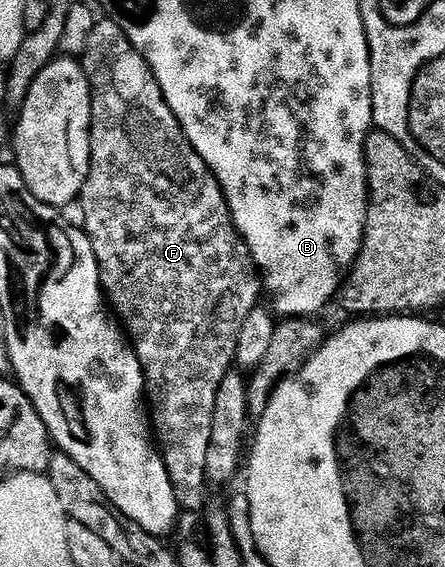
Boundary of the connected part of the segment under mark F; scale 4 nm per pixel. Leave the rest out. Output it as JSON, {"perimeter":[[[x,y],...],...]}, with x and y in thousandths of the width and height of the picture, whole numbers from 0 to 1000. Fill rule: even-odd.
{"perimeter":[[[245,32],[222,34],[213,41],[207,60],[198,65],[193,93],[180,102],[180,111],[193,125],[207,159],[207,215],[211,217],[202,231],[202,298],[180,347],[180,358],[189,363],[189,392],[193,393],[189,407],[211,436],[220,474],[229,478],[229,511],[236,527],[254,556],[279,573],[297,601],[297,612],[310,624],[310,635],[319,640],[319,656],[328,661],[324,698],[333,707],[335,732],[342,735],[342,762],[351,771],[353,788],[364,799],[369,822],[378,829],[378,843],[391,852],[400,894],[411,905],[445,901],[452,905],[467,889],[463,817],[467,815],[467,787],[476,780],[476,730],[485,723],[485,688],[494,688],[494,674],[503,674],[510,656],[519,654],[528,640],[526,626],[530,603],[539,596],[539,578],[548,575],[548,561],[557,561],[557,554],[566,554],[566,547],[582,541],[587,529],[580,527],[593,522],[593,496],[578,469],[571,467],[557,434],[530,406],[494,321],[483,314],[474,296],[463,291],[458,279],[440,272],[431,250],[422,250],[396,201],[387,201],[360,159],[360,145],[351,145],[333,109],[301,86],[297,74],[288,74],[279,53],[270,53],[270,46],[261,46],[261,39],[252,39]]]}

